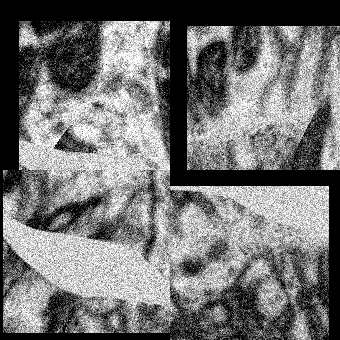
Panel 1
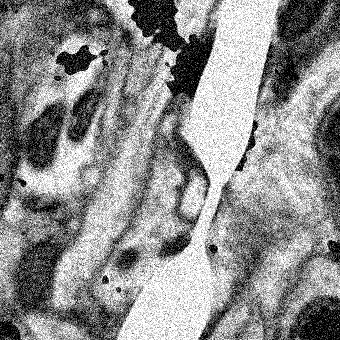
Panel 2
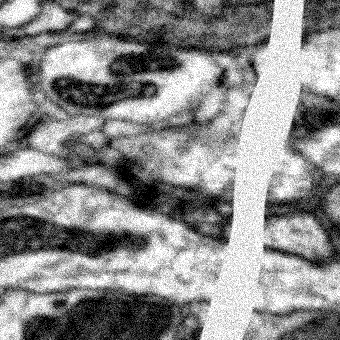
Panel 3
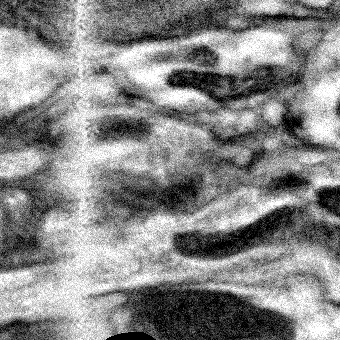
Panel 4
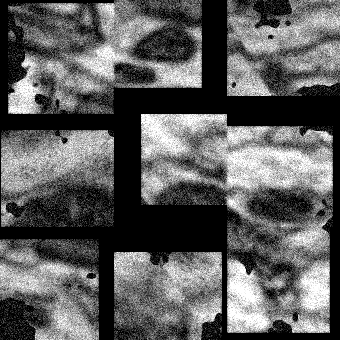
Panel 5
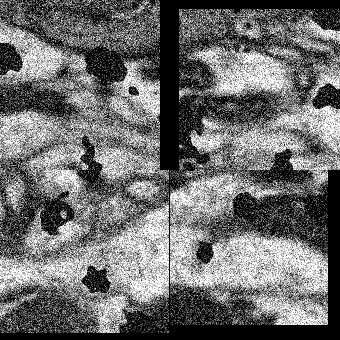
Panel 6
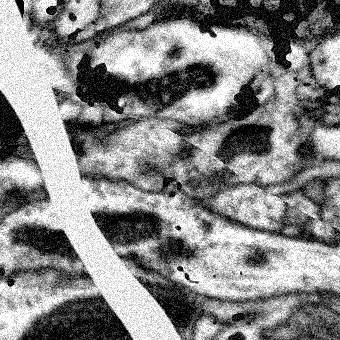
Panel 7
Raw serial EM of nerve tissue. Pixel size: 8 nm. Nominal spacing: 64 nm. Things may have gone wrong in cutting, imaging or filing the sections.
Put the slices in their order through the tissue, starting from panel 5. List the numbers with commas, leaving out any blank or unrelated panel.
5, 2, 1, 6, 3, 4, 7

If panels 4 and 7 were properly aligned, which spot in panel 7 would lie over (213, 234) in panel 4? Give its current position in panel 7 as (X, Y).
(120, 213)

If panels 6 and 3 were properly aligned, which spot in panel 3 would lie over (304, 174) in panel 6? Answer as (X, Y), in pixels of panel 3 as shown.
(4, 193)

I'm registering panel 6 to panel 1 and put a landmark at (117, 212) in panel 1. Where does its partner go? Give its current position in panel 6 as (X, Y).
(279, 123)

